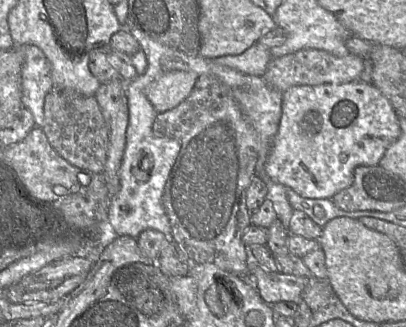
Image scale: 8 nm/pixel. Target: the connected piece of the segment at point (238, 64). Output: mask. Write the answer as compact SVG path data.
M256 42L241 54L218 57L213 61L247 75L262 76L271 59L269 49Z

